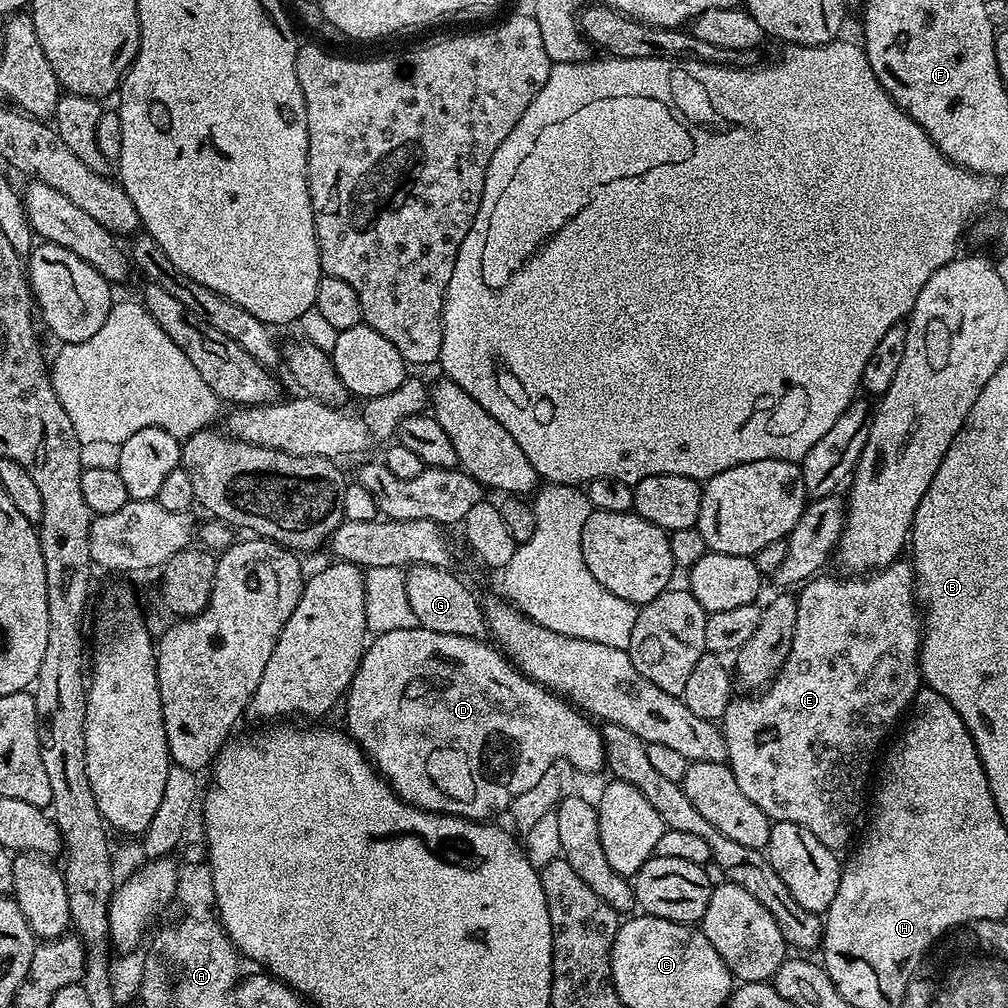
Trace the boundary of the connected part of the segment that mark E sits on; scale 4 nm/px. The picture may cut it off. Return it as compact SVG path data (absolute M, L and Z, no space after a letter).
M907 559L895 560L892 564L888 564L871 574L844 578L848 580L835 580L832 576L824 575L817 575L799 589L798 622L794 626L794 642L790 646L790 654L786 658L782 670L773 678L772 683L759 694L737 695L729 702L722 721L722 731L728 750L726 763L731 768L734 779L738 782L738 787L742 789L742 794L746 794L746 798L750 798L750 802L754 802L754 806L761 808L768 815L769 820L794 822L798 826L810 830L810 834L814 834L814 838L818 838L818 842L822 842L822 846L826 846L831 852L840 854L843 853L844 847L847 849L853 843L854 837L857 835L856 823L859 822L863 812L865 815L866 801L870 796L868 779L871 776L873 779L874 776L872 763L876 760L876 751L879 750L880 743L884 739L886 739L885 741L889 739L888 731L895 726L896 719L900 715L901 719L909 711L913 698L917 692L921 691L922 677L918 653L922 635L922 616L918 611L918 601L914 591L914 573L911 563Z

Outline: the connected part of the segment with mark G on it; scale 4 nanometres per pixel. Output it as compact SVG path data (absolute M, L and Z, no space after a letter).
M413 564L405 573L408 602L421 627L434 633L456 634L457 636L481 637L487 631L483 605L471 590L448 568L429 564Z

